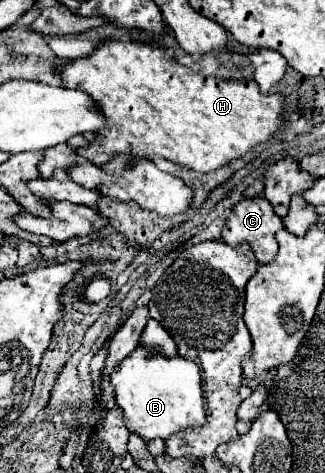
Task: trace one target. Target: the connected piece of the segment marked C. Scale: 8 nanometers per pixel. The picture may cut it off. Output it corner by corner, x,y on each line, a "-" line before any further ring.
266,197
256,199
242,199
230,213
222,239
238,247
248,243
258,259
258,263
270,263
278,253
276,233
284,229
284,221
274,215

